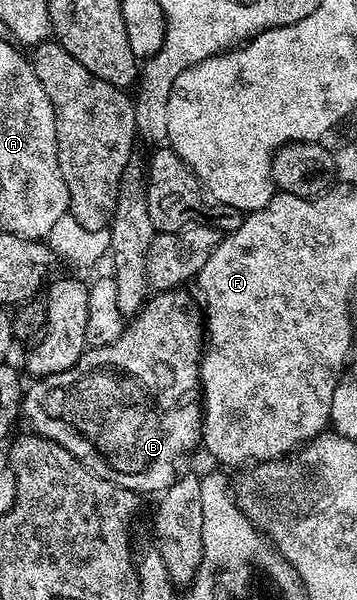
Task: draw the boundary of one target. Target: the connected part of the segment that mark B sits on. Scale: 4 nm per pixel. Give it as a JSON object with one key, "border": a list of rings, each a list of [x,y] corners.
{"border":[[[120,335],[115,344],[86,349],[67,372],[30,381],[23,390],[20,417],[29,421],[32,433],[67,448],[95,476],[134,490],[138,496],[157,496],[177,481],[177,461],[196,446],[198,449],[201,442],[201,376],[193,378],[193,368],[167,368],[177,370],[177,374],[167,372],[163,378],[157,376],[155,386],[146,385],[123,366],[123,340]]]}

